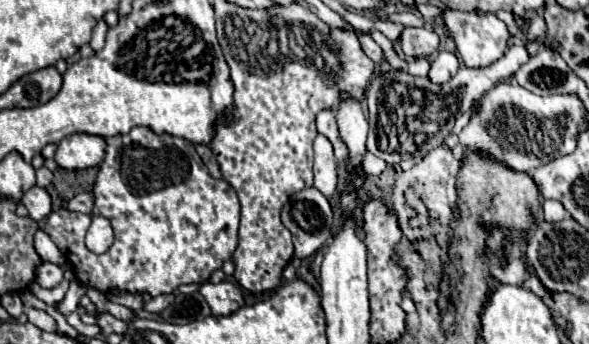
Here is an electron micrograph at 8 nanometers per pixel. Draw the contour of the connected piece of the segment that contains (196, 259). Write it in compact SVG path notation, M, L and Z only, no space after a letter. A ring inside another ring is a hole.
M134 127L128 135L124 135L122 141L124 145L118 149L118 137L112 137L106 147L106 157L98 167L98 177L92 189L92 213L66 213L66 209L54 211L48 215L44 231L72 263L78 281L104 293L110 289L120 289L128 293L150 293L156 297L172 293L180 285L206 283L210 275L222 267L224 261L232 259L232 253L238 247L240 203L234 187L224 179L214 179L210 175L208 167L196 153L194 143L190 141L182 141L180 137L164 133L158 135L150 127ZM94 215L106 217L114 229L114 245L102 255L88 251L84 245L84 235Z

